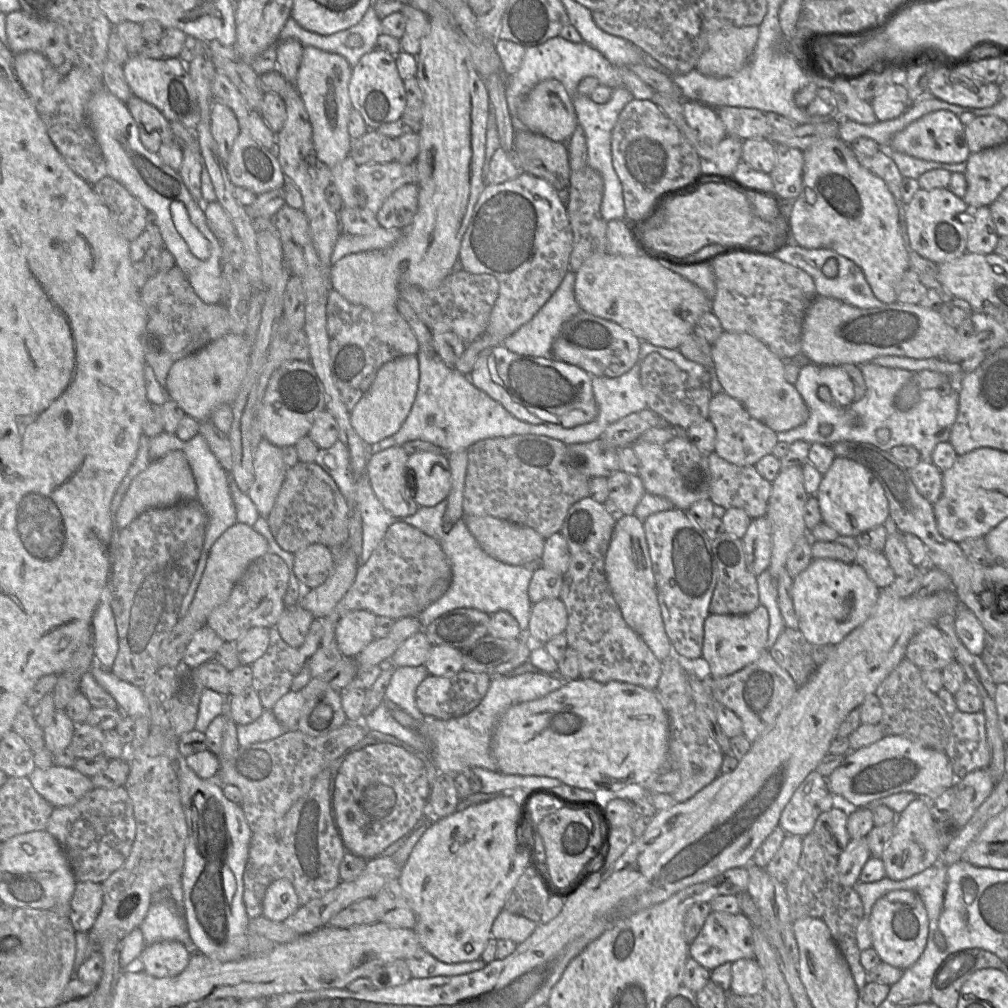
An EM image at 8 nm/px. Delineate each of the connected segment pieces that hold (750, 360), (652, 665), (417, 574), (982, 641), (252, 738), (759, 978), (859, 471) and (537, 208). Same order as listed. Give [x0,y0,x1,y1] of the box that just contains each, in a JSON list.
[[711,331,809,432],[559,497,662,690],[308,521,452,677],[955,602,987,656],[237,710,287,747],[730,958,764,995],[816,457,889,537],[458,172,572,339]]

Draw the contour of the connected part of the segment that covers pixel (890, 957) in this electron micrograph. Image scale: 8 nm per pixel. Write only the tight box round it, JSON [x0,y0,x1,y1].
[869,890,929,970]

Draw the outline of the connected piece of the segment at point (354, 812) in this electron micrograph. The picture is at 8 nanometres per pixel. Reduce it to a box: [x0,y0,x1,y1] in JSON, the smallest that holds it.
[332,743,429,861]

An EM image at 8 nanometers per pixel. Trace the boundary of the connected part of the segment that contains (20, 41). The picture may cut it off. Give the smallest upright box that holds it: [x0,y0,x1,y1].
[6,10,74,76]

